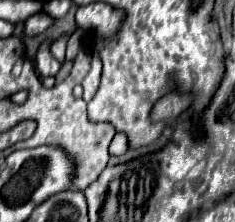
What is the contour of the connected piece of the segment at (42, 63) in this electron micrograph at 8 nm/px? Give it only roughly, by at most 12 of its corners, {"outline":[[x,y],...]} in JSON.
{"outline":[[51,39],[37,51],[37,71],[41,77],[57,75],[61,63],[51,53]]}

